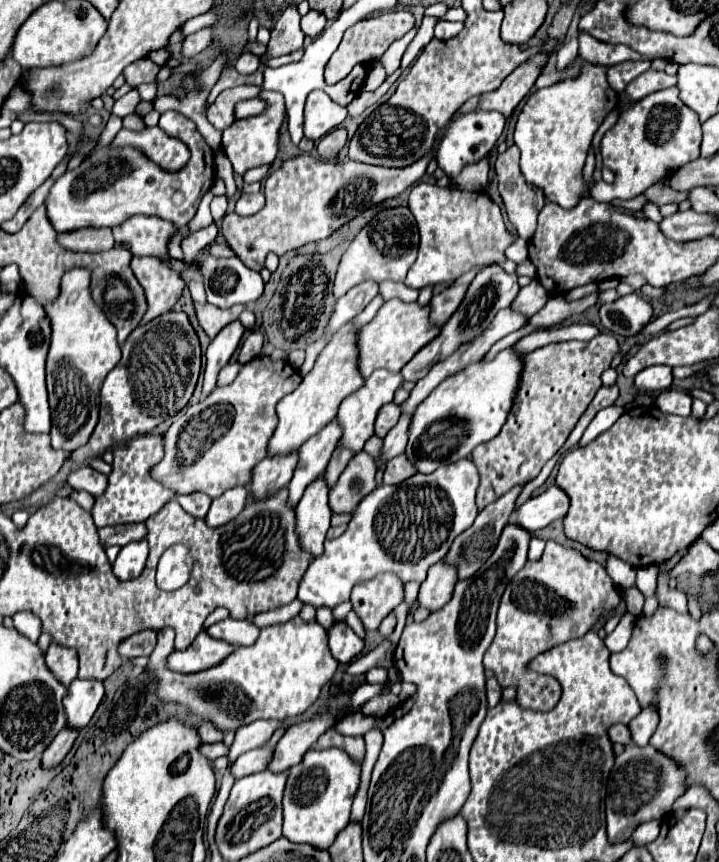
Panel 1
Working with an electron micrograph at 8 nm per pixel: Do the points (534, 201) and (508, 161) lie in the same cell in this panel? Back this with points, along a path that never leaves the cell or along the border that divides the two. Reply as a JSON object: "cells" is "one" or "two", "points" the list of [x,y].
{"cells":"one","points":[[533,200]]}

